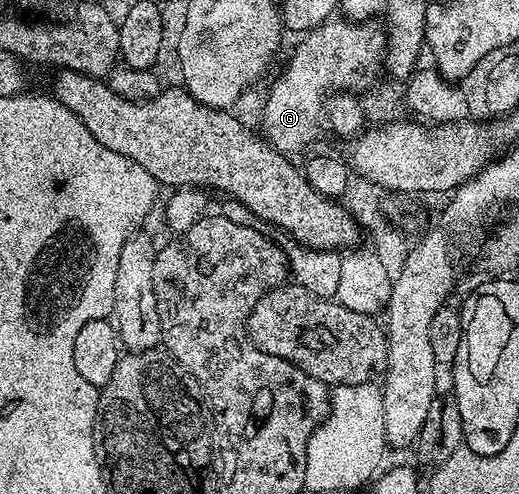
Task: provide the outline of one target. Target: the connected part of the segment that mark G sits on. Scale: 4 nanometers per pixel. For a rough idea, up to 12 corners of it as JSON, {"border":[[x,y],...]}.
{"border":[[330,18],[298,39],[265,100],[264,139],[286,154],[317,132],[330,94],[364,90],[386,33]]}

